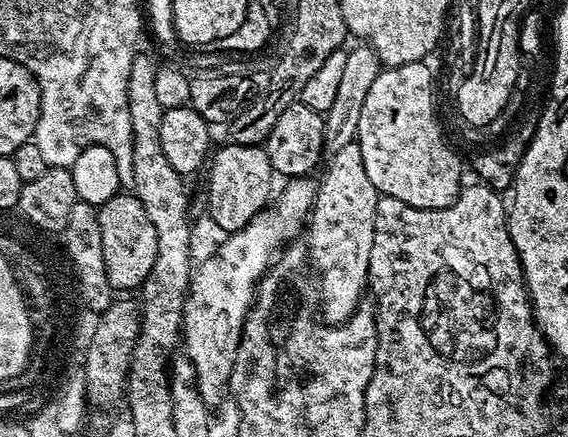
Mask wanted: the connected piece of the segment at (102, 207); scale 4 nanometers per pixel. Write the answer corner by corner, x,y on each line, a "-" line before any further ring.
122,190
115,198
99,205
99,234
103,234
103,266
107,266
107,278
114,290
121,288
140,289
141,283
151,274
151,266
155,264
157,243
155,242
155,226
147,219
147,210
143,210
143,202
139,198

